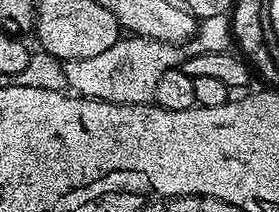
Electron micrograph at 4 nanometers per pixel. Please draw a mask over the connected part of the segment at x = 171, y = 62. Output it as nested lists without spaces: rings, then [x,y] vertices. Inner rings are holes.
[[[124,35],[107,51],[102,51],[91,59],[65,61],[62,69],[73,94],[90,97],[93,101],[109,101],[115,105],[146,105],[152,101],[159,77],[165,71],[177,68],[181,61],[181,46]]]

